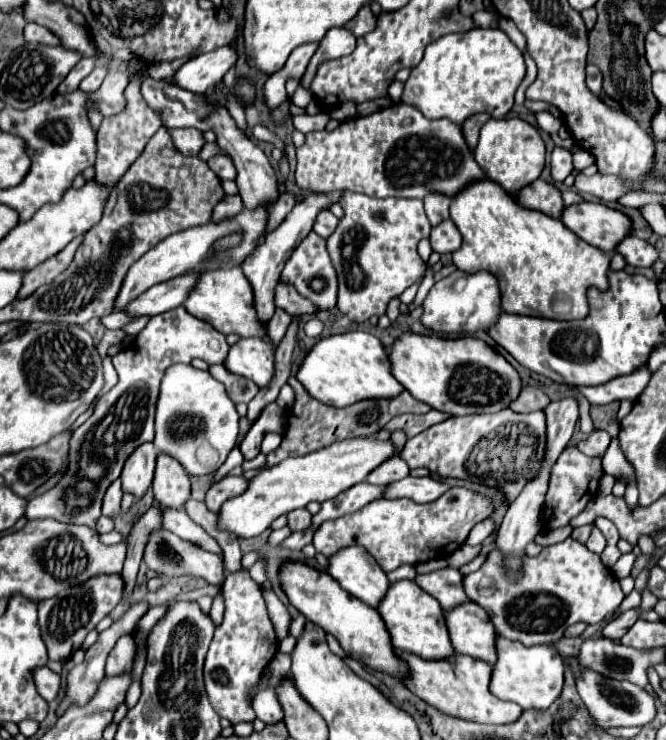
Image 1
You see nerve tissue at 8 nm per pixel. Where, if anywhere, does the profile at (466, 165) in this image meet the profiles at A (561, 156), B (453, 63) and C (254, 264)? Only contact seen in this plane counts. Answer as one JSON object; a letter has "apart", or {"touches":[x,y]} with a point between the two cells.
{"A":"apart","B":{"touches":[428,117]},"C":{"touches":[323,191]}}

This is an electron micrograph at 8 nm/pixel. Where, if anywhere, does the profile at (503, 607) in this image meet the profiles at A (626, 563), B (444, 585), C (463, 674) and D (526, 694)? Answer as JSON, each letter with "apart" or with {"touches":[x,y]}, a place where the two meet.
{"A":{"touches":[614,575]},"B":{"touches":[463,588]},"C":"apart","D":{"touches":[524,643]}}

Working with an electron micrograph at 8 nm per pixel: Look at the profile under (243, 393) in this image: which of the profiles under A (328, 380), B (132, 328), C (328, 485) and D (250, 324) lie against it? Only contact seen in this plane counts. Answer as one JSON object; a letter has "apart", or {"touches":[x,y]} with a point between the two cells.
{"A":"apart","B":"apart","C":"apart","D":"apart"}

